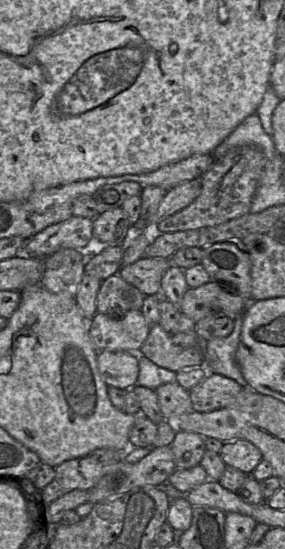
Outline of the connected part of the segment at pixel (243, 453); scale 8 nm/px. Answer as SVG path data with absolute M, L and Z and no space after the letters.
M245 439L222 442L224 444L219 455L224 463L248 475L252 475L253 470L263 459L259 448Z

